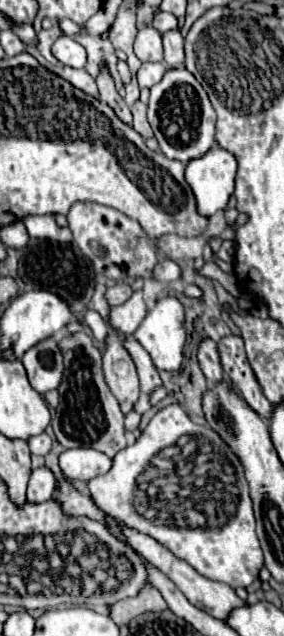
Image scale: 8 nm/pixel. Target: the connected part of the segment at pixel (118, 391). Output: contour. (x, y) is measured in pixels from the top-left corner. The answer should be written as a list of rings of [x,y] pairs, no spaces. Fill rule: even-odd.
[[[108,337],[104,357],[104,375],[112,395],[118,399],[122,413],[130,413],[140,395],[138,375],[132,357],[122,345],[120,337]]]

